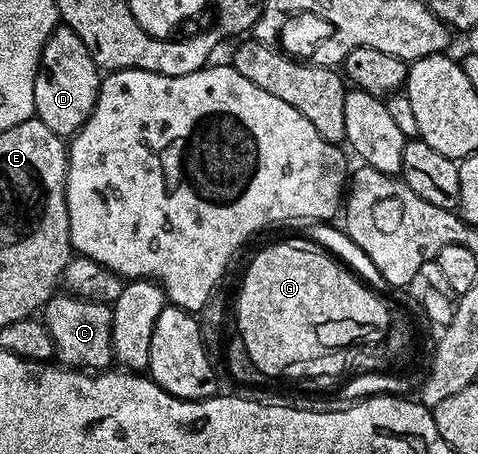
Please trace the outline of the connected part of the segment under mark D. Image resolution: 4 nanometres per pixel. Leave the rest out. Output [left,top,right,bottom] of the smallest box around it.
[34,23,101,139]

